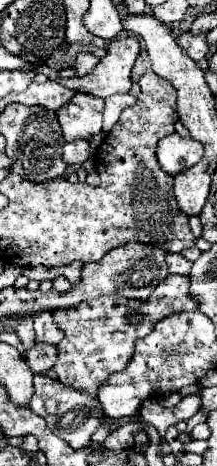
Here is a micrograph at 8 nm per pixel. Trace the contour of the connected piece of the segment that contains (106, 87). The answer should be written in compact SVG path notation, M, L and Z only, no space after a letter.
M126 36L126 38L110 42L106 56L84 78L78 78L78 80L58 78L56 70L48 66L36 66L36 72L46 74L50 80L58 80L58 84L66 84L72 90L86 92L98 98L106 98L106 96L130 90L132 86L130 70L138 54L140 54L140 40L136 36Z

